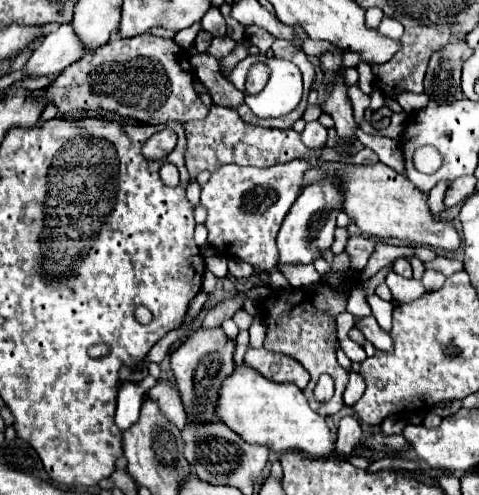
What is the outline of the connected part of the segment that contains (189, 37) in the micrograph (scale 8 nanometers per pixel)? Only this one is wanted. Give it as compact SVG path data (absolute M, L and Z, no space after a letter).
M193 24L191 28L177 32L177 34L175 34L175 42L181 44L181 48L189 48L189 46L195 42L195 36L197 36L199 30L201 30L201 24Z

